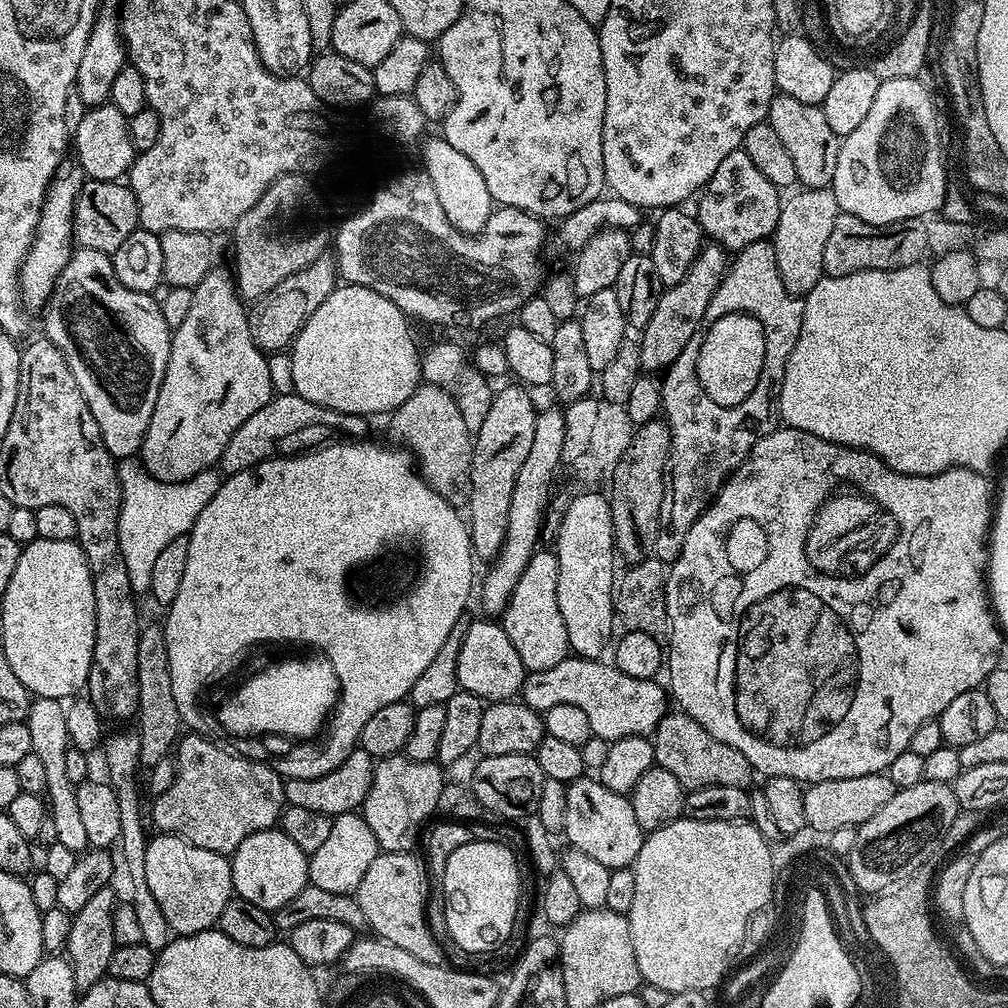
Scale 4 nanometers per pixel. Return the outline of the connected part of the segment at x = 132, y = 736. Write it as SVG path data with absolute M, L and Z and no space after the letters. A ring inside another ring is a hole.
M133 731L122 732L111 736L105 741L102 748L104 760L106 762L106 776L108 783L115 791L118 798L118 811L121 815L121 827L118 849L120 856L116 860L116 865L112 867L111 882L109 887L116 894L121 903L130 903L134 906L134 914L142 931L141 943L159 952L168 944L170 939L170 929L162 914L162 908L158 906L154 894L150 893L149 883L146 882L146 850L148 849L148 833L144 830L142 814L140 812L140 796L134 778L136 772L140 770L140 748L137 733Z

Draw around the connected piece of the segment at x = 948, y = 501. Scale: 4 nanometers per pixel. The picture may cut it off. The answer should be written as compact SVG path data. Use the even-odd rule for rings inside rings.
M787 426L773 427L771 432L767 432L752 447L750 454L740 463L739 468L728 477L728 481L720 488L719 494L713 498L707 510L694 522L694 526L690 526L690 534L686 534L686 542L682 542L682 550L678 554L678 558L671 561L668 568L666 606L668 607L668 617L672 623L672 631L670 633L670 643L666 648L666 673L668 672L669 684L667 684L667 687L670 689L671 699L673 696L680 703L677 704L679 711L697 720L707 732L714 734L714 738L718 738L718 742L726 742L726 746L734 746L734 750L746 754L746 758L752 763L753 769L759 775L761 772L761 777L764 778L785 776L786 778L799 780L801 785L807 786L833 780L834 778L862 778L862 774L887 773L890 762L894 762L894 758L898 758L898 754L908 751L910 738L914 738L914 730L918 730L918 726L922 726L922 722L930 722L939 718L942 710L946 710L946 706L950 706L950 702L954 702L954 698L958 698L958 694L966 694L966 690L970 686L983 685L984 679L1001 663L1000 635L1002 635L1002 629L992 607L990 588L986 583L986 565L990 555L988 549L990 544L990 521L993 519L994 513L994 496L993 493L992 496L988 493L988 478L985 473L959 467L948 468L945 472L937 473L936 476L911 476L886 466L886 462L882 462L882 458L875 456L872 452L861 452L859 448L847 448L841 444L823 440L806 430L798 430ZM844 483L861 488L866 495L873 496L881 505L875 504L868 496L859 496L856 492L840 492L837 496L830 497L820 508L820 500L826 499L839 484Z

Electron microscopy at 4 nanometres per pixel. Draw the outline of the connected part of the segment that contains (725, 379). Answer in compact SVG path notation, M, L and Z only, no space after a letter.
M731 312L713 321L701 337L696 373L700 385L712 402L729 408L744 402L757 385L765 365L765 328L752 315Z

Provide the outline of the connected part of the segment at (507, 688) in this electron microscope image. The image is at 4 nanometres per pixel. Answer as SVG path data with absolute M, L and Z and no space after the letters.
M492 618L479 619L463 629L464 637L458 650L460 688L485 702L519 697L526 670L522 666L522 658L518 658L518 650L514 650L514 642L510 642L503 623Z

